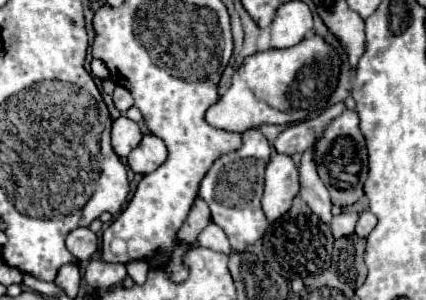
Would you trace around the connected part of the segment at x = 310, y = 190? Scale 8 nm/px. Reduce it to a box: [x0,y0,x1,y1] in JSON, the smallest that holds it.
[299,148,333,222]

